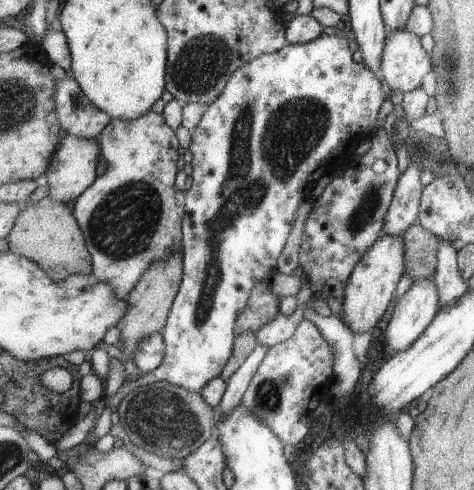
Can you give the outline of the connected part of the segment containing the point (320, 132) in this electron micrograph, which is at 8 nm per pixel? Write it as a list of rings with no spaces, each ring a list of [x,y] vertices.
[[[322,33],[313,41],[304,44],[287,44],[277,51],[261,54],[250,62],[239,66],[230,75],[226,85],[223,86],[222,93],[205,108],[200,122],[190,132],[188,150],[192,155],[190,175],[192,181],[191,186],[186,190],[186,215],[183,218],[182,227],[182,279],[166,318],[166,325],[161,329],[165,344],[165,357],[155,369],[140,375],[133,383],[123,384],[115,395],[107,398],[111,411],[116,411],[120,400],[135,387],[163,380],[176,386],[186,387],[189,391],[201,392],[202,387],[210,379],[219,375],[232,352],[232,343],[236,336],[234,332],[235,318],[249,301],[249,293],[253,287],[257,283],[265,281],[265,277],[273,271],[275,259],[285,249],[285,239],[289,237],[290,231],[293,229],[295,214],[298,213],[297,205],[305,197],[305,191],[307,191],[311,179],[319,179],[323,173],[328,173],[325,167],[333,165],[339,159],[335,153],[345,153],[345,147],[347,147],[347,151],[349,151],[349,147],[353,149],[355,143],[359,141],[359,133],[372,133],[373,127],[380,124],[380,119],[377,119],[377,109],[383,103],[383,93],[379,87],[379,79],[371,70],[368,70],[365,64],[353,63],[347,42],[345,37],[328,36]]]

